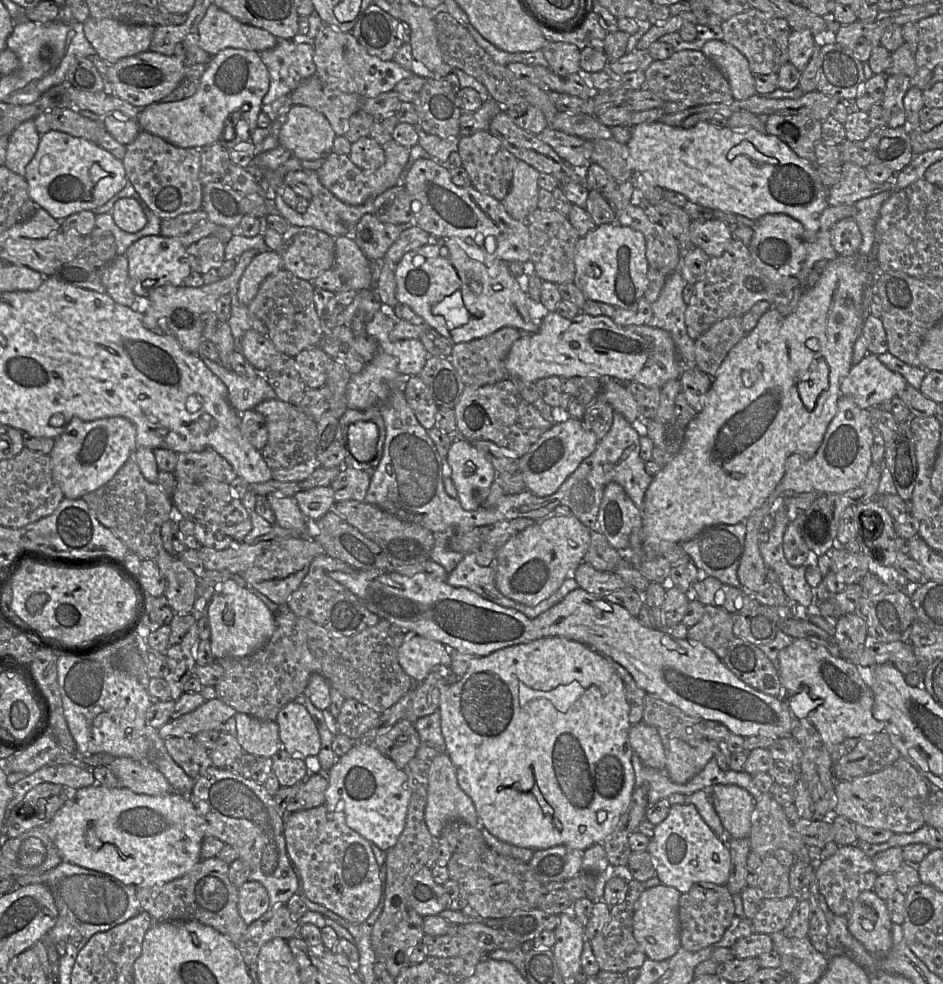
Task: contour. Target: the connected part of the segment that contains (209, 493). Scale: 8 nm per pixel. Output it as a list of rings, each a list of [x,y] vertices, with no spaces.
[[[178,480],[171,499],[174,515],[182,516],[194,523],[195,534],[201,546],[223,550],[242,543],[252,529],[249,512],[227,483],[215,480],[188,483]]]

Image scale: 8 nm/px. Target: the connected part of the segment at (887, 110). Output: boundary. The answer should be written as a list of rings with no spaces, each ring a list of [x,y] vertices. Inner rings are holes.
[[[890,75],[887,77],[884,97],[881,106],[888,127],[906,127],[904,95],[912,86],[911,77],[906,75]]]

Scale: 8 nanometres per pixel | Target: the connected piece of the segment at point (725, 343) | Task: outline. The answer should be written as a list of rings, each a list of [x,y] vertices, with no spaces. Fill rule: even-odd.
[[[741,317],[725,318],[713,324],[695,340],[695,364],[715,376],[728,352],[745,336]]]

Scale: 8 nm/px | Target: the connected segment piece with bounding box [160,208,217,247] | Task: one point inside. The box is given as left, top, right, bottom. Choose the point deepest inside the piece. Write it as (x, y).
(187, 228)

